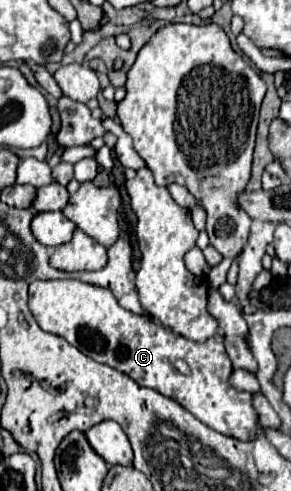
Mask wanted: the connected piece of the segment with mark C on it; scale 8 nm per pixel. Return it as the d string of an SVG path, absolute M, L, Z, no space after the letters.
M76 279L32 281L30 311L40 329L66 339L94 361L126 373L138 385L156 389L178 401L214 431L238 441L256 439L256 431L260 429L258 411L252 405L252 393L238 391L230 385L232 363L226 355L222 335L214 335L204 343L190 341L148 317L122 309L110 289Z

